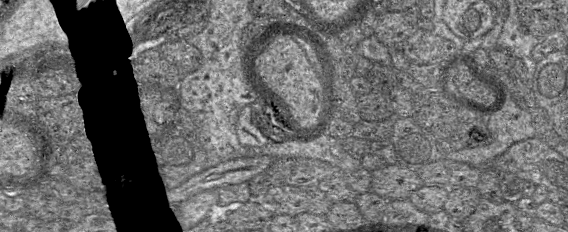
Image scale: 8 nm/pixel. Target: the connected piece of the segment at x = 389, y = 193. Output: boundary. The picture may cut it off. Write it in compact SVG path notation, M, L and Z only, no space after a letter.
M399 164L385 165L372 172L370 191L387 201L407 200L424 185L417 171Z

